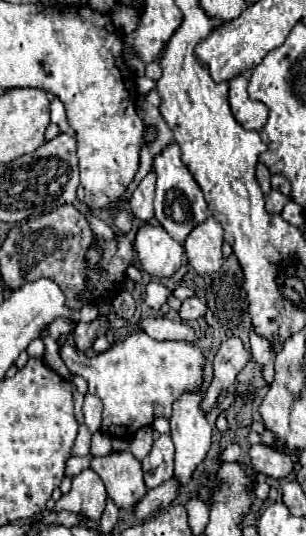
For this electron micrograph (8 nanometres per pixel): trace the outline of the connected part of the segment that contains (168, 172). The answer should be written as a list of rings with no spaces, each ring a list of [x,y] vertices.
[[[169,145],[155,157],[155,173],[157,173],[157,187],[155,187],[155,219],[161,223],[161,227],[179,243],[187,239],[187,235],[203,223],[211,213],[207,209],[207,203],[203,199],[203,193],[199,185],[193,181],[193,175],[189,169],[185,169],[181,161],[179,145]]]

